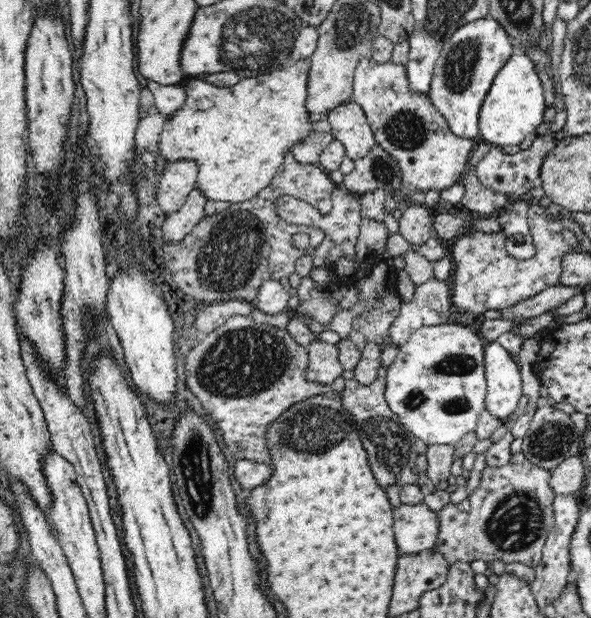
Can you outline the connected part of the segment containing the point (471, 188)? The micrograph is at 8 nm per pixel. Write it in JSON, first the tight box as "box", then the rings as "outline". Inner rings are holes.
{"box":[460,141,512,216],"outline":[[[479,141],[477,146],[474,146],[472,149],[468,164],[460,179],[461,184],[465,188],[464,196],[461,199],[461,206],[464,209],[478,212],[479,214],[496,216],[507,207],[512,198],[504,193],[498,193],[488,187],[484,187],[479,182],[475,169],[476,164],[484,158],[491,147],[491,144]]]}

